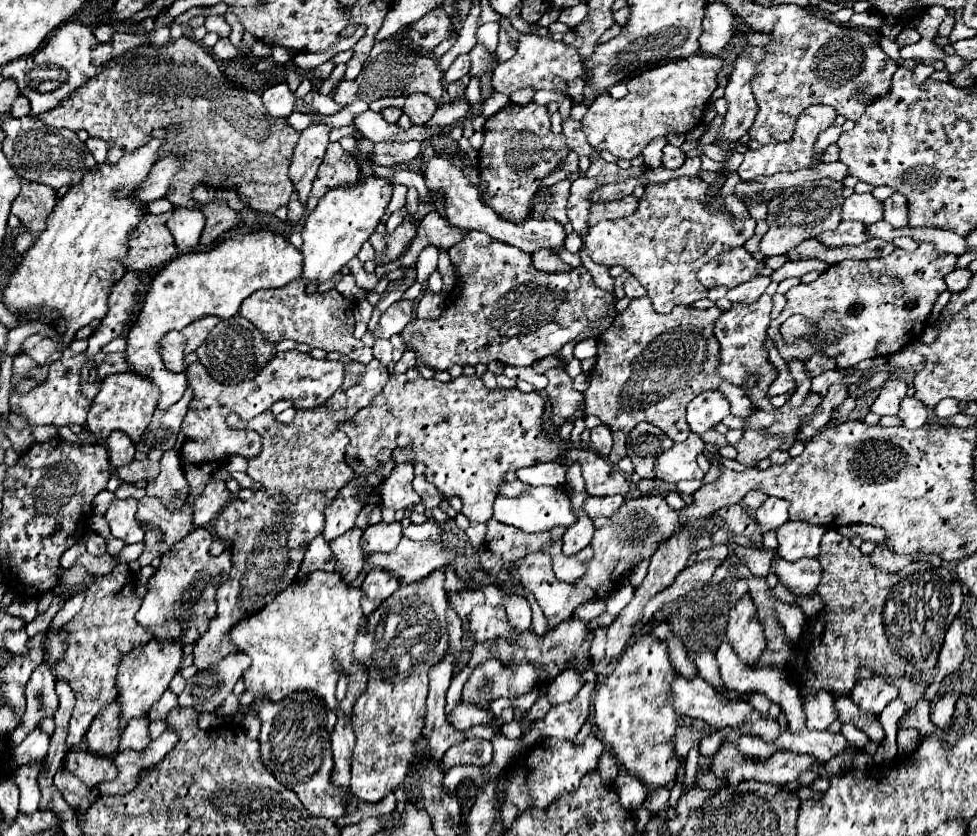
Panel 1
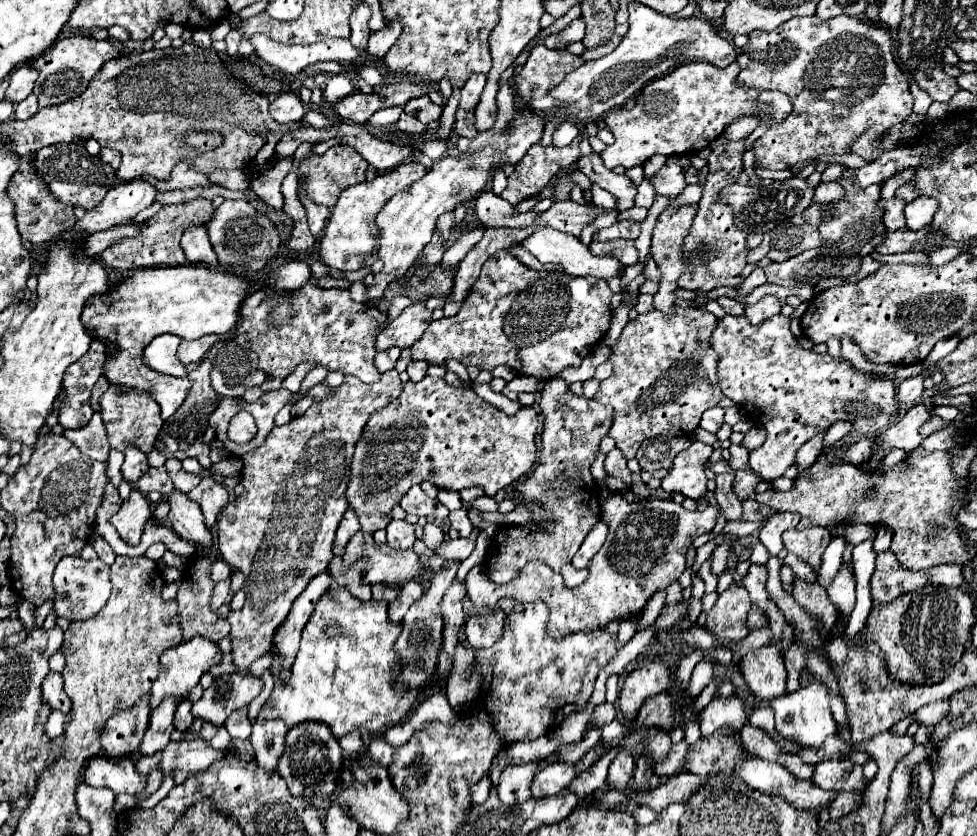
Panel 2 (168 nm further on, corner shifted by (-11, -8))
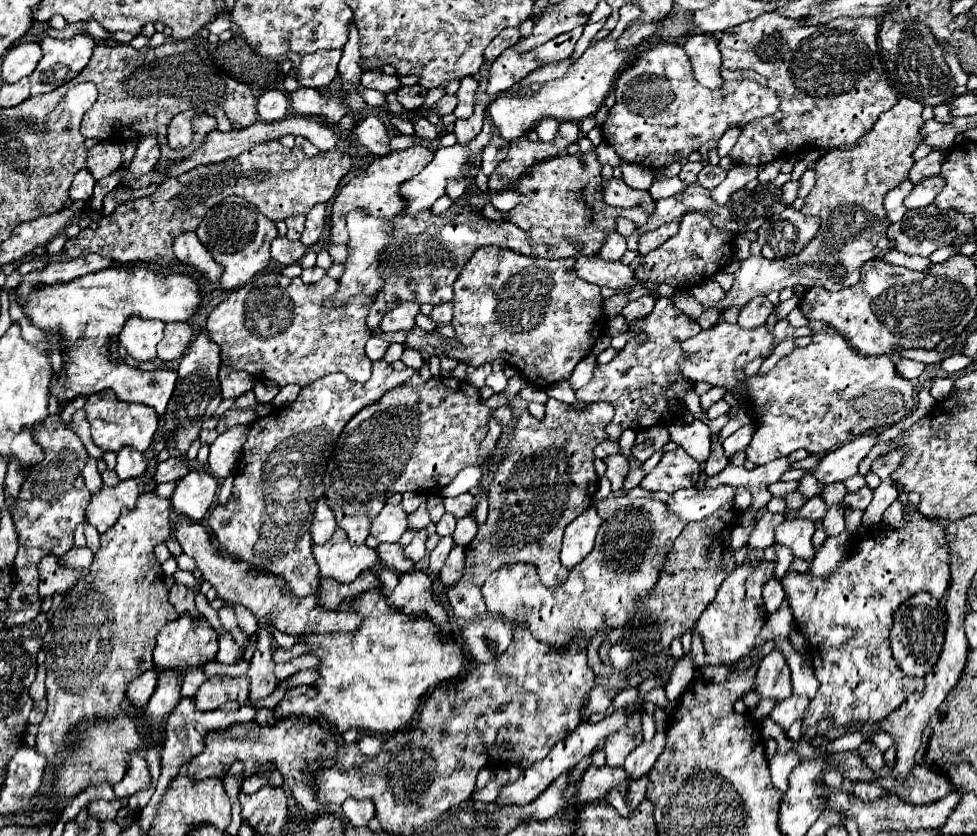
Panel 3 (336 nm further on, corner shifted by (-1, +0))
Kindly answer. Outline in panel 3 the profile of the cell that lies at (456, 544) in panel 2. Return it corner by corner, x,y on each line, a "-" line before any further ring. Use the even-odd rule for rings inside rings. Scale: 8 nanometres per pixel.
468,515
464,519
458,519
458,527
456,527
456,531
454,531
452,537
454,537
456,545
466,547
474,539
476,531
478,531
478,523
476,523
476,519
472,515

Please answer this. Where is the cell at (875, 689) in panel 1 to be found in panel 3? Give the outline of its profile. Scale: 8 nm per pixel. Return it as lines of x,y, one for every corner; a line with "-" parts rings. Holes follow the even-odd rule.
906,503
904,505
904,519
906,525
902,529
894,529
894,527
868,527
862,533
858,533
852,541
850,547
856,547
852,551
846,553
846,559
842,561
842,565
832,571
826,577
814,577
810,573
788,573
782,577
782,585
786,589
786,593
790,595
790,605
794,611
794,623
796,629
806,637
808,645
808,655
812,659
816,677
820,681
820,689
816,693
816,697
808,703
806,713
804,713
804,725
812,727
816,725
820,719
832,719
836,727
844,727
852,721
882,721
884,717
888,717
894,709
898,709
898,705
902,705
902,701
906,701
906,697
918,689
924,689
924,681
922,679
912,679
906,677
892,653
890,653
890,629
892,629
892,619
894,619
894,609
898,609
898,605
902,605
902,601
910,599
914,593
926,591
930,595
934,595
934,599
942,599
948,583
950,583
950,567
948,567
948,545
946,545
946,533
944,527
938,525
936,521
924,519
914,505
-
830,669
840,669
838,675
834,675
834,683
830,681
-
860,671
878,671
880,677
876,675
874,679
868,679
866,675
860,677

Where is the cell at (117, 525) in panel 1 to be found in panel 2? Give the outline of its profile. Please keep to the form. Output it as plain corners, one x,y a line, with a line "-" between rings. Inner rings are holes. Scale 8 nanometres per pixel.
134,489
130,493
130,497
122,503
120,511
110,517
110,523
116,527
118,535
128,545
138,545
140,535
142,535
142,527
150,519
150,515
152,515
150,501
140,491

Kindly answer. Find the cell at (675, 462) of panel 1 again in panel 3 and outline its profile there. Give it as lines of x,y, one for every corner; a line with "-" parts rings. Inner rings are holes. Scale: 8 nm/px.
680,447
676,451
666,451
660,463
640,481
640,487
646,491
674,493
696,485
698,477
700,463

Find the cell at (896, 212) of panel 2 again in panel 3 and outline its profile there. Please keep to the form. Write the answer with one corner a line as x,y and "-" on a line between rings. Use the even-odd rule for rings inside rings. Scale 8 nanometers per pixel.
906,179
906,181
902,181
898,187
894,187
892,191
888,191
888,195
886,195
886,199
884,199
884,209
886,209
888,219
890,219
892,223
896,223
896,221
900,221
900,219
904,217
904,213
906,213
904,197
912,191
912,187
914,187
914,185

